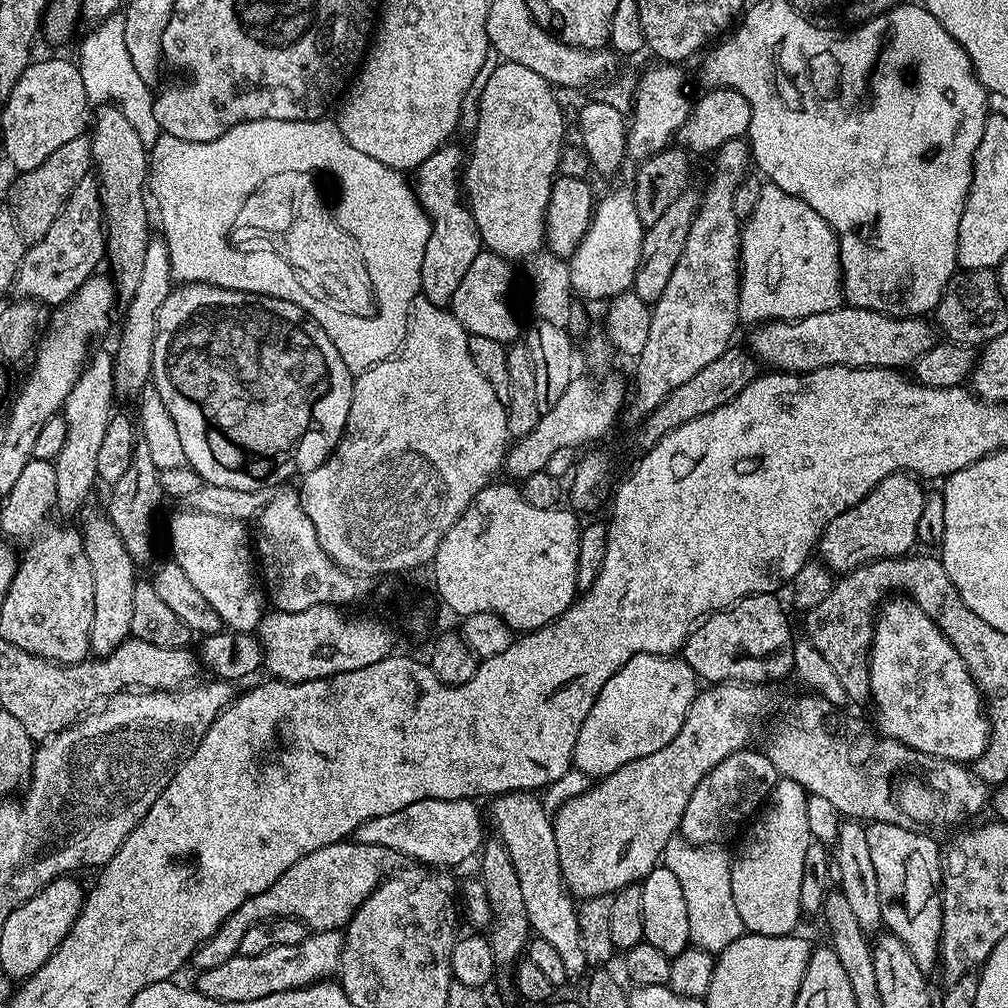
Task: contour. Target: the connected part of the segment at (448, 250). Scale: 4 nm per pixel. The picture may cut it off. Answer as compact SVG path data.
M456 142L443 144L442 147L426 162L422 162L414 172L414 191L416 199L420 201L425 212L428 213L432 222L432 233L426 242L426 254L422 258L422 270L420 271L420 290L423 296L434 306L448 308L454 298L454 290L458 290L458 285L462 283L462 278L466 275L466 270L470 270L470 265L474 263L474 258L482 251L482 241L480 231L472 217L472 211L468 209L467 203L462 199L462 169L466 164L465 149L460 149Z

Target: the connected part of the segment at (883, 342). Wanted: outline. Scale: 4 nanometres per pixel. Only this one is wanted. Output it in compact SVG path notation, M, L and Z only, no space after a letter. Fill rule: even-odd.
M841 306L830 310L826 314L814 314L810 318L801 320L772 320L755 327L751 332L752 345L750 351L763 365L771 366L782 372L813 372L826 366L841 364L847 368L894 368L903 369L903 364L915 365L916 360L926 350L930 350L937 343L938 332L931 323L927 324L924 318L901 318L888 316L885 312L875 312L865 308L851 308Z

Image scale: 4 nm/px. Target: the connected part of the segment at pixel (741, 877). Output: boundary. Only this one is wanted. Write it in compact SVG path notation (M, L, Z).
M777 779L766 807L751 821L752 829L743 833L744 841L732 856L730 890L734 894L734 906L738 906L738 918L742 918L744 928L754 934L791 936L797 931L796 923L802 919L798 902L798 893L802 887L802 862L806 862L806 850L814 843L810 834L810 822L806 818L808 797L798 782Z

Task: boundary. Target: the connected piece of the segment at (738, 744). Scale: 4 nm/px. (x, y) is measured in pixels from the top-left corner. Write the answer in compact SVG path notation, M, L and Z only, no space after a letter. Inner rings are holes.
M739 682L714 684L705 689L705 692L704 689L697 691L694 702L686 714L686 722L682 722L682 730L678 730L678 734L669 744L662 746L662 750L654 750L654 754L646 754L646 758L634 758L634 762L626 762L626 766L614 770L614 774L597 779L582 794L570 798L565 804L561 804L559 808L555 809L552 829L554 830L554 842L558 842L558 862L562 870L564 885L568 887L568 891L572 893L573 897L589 900L592 896L607 896L619 892L627 884L640 884L645 880L650 874L650 870L654 870L661 863L668 843L679 833L682 814L686 814L686 802L690 802L690 794L694 794L698 782L702 782L702 778L706 778L706 774L710 774L710 770L714 770L714 766L718 766L718 762L722 762L730 754L745 751L751 745L748 743L752 740L752 724L748 720L756 720L759 716L767 714L768 707L772 704L772 696L767 692L769 689L764 686Z

